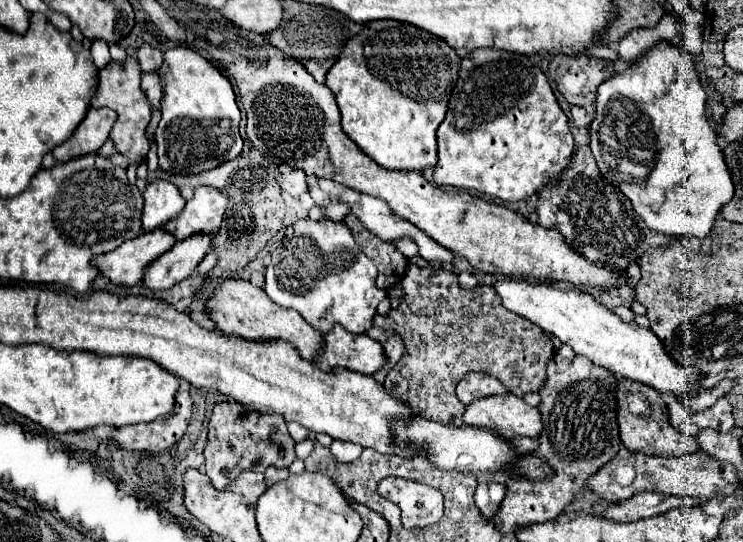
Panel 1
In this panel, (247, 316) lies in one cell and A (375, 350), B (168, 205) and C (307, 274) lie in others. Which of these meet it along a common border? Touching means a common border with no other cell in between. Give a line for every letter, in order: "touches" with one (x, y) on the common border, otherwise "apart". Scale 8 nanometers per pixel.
A: touches (318, 349)
B: apart
C: touches (294, 310)

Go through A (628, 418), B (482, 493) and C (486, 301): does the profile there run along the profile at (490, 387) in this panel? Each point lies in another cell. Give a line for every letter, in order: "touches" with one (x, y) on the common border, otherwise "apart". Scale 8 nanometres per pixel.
A: apart
B: apart
C: touches (481, 371)

